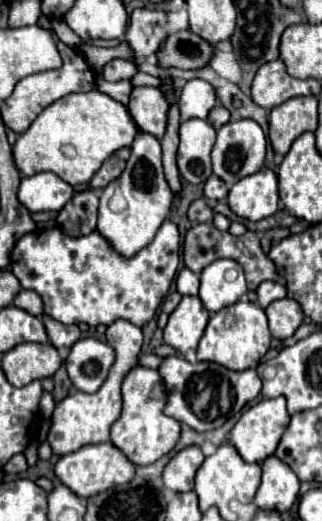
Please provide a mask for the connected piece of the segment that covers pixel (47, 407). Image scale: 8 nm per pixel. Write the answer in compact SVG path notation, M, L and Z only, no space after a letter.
M45 392L42 395L39 408L40 413L45 419L50 418L52 416L52 413L55 408L55 402L53 400L51 393Z

